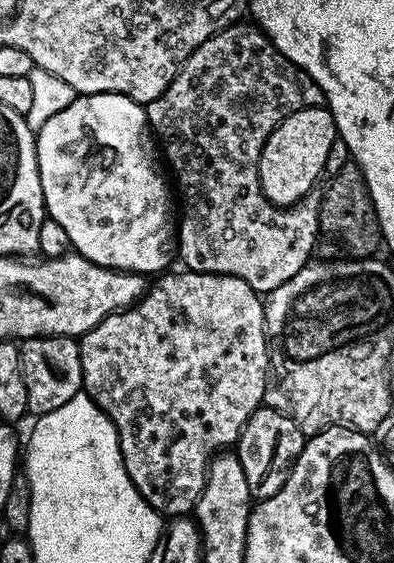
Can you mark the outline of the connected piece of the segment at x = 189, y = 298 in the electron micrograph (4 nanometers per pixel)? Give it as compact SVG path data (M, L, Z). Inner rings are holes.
M183 269L182 274L166 272L149 287L146 293L134 305L126 310L110 314L96 328L81 335L80 364L82 365L82 390L92 399L110 419L118 433L120 452L124 468L132 484L149 506L163 516L186 516L198 504L198 498L206 483L206 472L210 469L210 459L215 454L233 447L238 441L244 424L252 412L263 405L266 397L266 380L270 369L270 351L266 337L266 311L263 299L244 280L227 274L198 274L195 270Z

